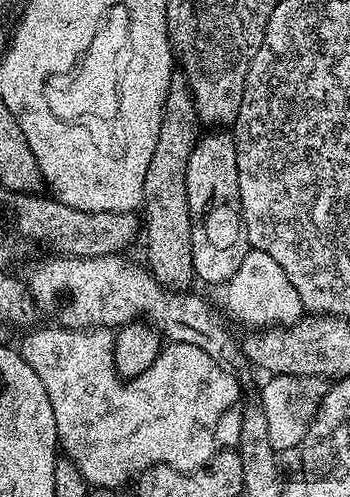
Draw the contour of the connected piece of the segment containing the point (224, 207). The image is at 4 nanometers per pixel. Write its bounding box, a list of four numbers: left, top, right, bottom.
[187,130,251,285]

